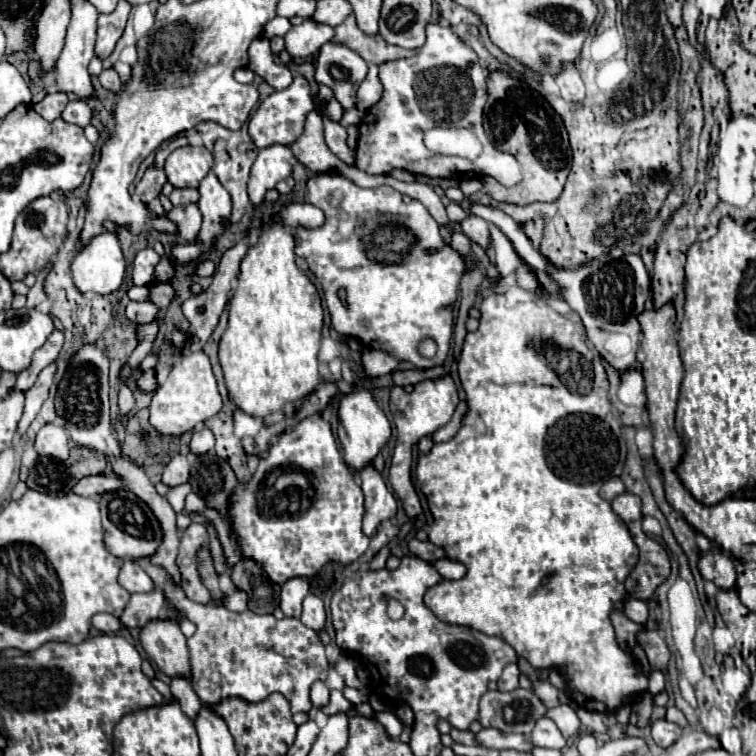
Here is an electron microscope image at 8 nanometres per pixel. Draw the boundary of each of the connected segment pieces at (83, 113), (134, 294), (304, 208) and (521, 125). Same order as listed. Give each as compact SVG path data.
M70 100L66 110L62 112L62 118L70 124L76 124L76 126L82 126L86 128L90 124L90 118L92 118L92 112L88 108L88 104L84 100Z
M132 286L132 288L128 290L128 298L130 298L130 300L136 300L136 302L148 300L148 298L150 298L150 286Z
M306 202L286 206L278 214L278 218L290 228L298 228L298 226L302 226L302 228L320 228L326 222L324 212L320 208L316 208L316 206L312 206L312 204L306 204Z
M494 72L488 76L488 102L484 108L484 130L494 146L502 152L514 154L522 164L522 182L506 188L494 178L482 178L486 192L498 200L516 206L528 206L534 202L556 202L564 190L566 176L572 164L572 150L568 144L566 128L560 116L548 106L548 102L534 92L526 82L514 80L508 74Z

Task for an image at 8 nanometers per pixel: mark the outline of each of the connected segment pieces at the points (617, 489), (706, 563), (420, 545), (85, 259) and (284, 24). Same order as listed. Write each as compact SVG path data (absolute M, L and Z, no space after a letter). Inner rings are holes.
M610 478L608 482L604 482L604 486L602 486L602 490L600 490L600 496L604 498L604 500L614 500L618 494L622 494L626 488L624 488L624 482L620 480L620 478Z
M712 548L708 552L698 554L698 570L702 574L704 580L712 580L718 588L732 588L736 582L736 570L734 564L730 560L730 556L726 552L722 552L720 548Z
M414 538L414 540L410 540L408 548L410 548L410 552L412 552L414 556L418 556L418 558L422 558L422 560L426 560L426 562L436 562L436 560L446 558L444 550L438 548L436 544L432 544L432 542L420 542L420 540Z
M116 232L94 236L86 248L72 260L74 286L84 292L112 294L124 282L126 260L122 256Z
M276 16L274 20L270 20L264 28L264 36L266 38L274 38L274 36L284 36L288 30L292 28L290 20L288 18L282 18L282 16Z

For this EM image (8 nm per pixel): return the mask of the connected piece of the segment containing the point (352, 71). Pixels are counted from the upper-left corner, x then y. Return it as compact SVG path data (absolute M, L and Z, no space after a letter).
M328 42L322 46L316 62L316 82L332 88L334 98L342 104L344 116L340 124L348 128L350 124L360 124L364 112L356 106L358 86L368 74L368 64L350 48Z

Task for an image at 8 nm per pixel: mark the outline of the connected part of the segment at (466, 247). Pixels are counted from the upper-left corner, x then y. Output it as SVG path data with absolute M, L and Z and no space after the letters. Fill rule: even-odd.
M452 234L452 242L450 242L450 246L460 254L460 256L468 256L468 254L472 254L472 250L470 250L470 240L464 236L464 234Z

